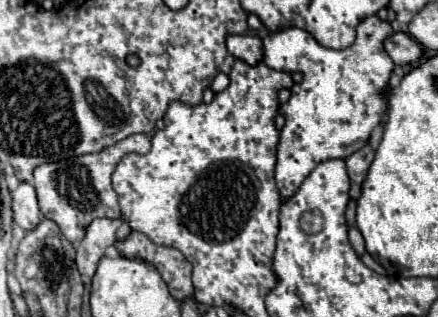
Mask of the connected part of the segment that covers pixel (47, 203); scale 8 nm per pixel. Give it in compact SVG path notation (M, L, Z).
M132 134L126 140L116 142L114 146L104 148L96 154L84 154L84 156L74 156L68 160L36 166L32 184L36 188L42 214L46 218L54 220L60 226L64 238L70 242L82 240L84 228L94 218L120 218L120 206L118 206L116 192L112 190L110 176L124 154L128 154L128 152L146 154L148 150L150 150L150 136Z

